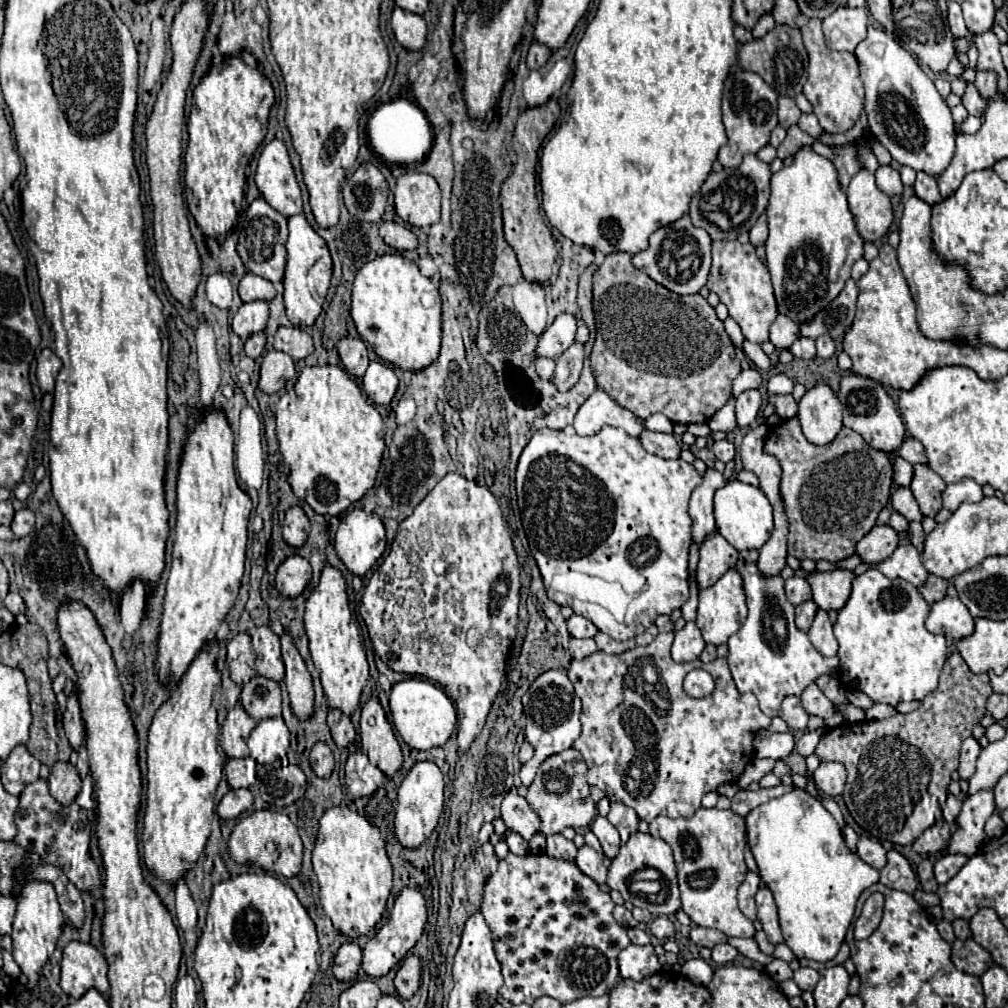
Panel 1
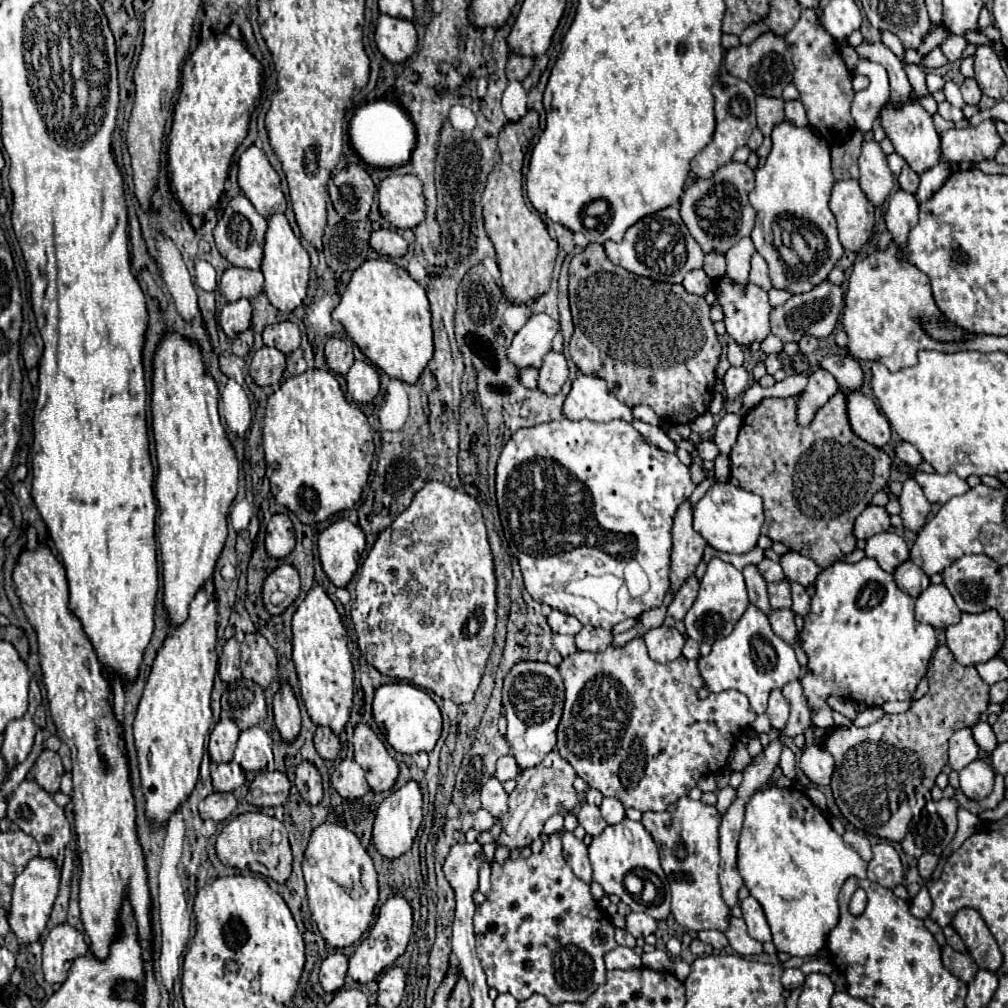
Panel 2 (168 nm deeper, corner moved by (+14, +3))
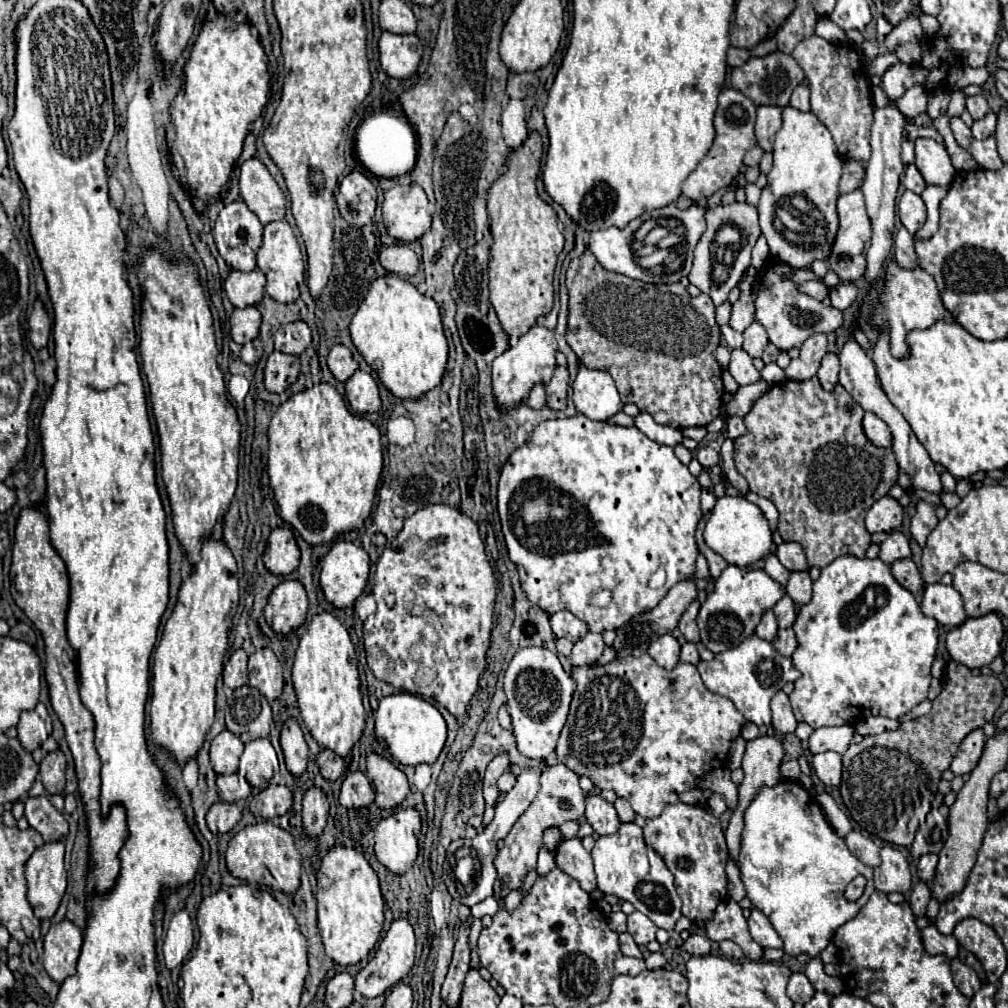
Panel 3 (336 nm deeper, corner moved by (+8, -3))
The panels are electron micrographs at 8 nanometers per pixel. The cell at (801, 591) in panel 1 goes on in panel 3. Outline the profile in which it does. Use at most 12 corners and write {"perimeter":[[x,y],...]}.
{"perimeter":[[788,595],[774,605],[780,629],[792,627],[794,603]]}

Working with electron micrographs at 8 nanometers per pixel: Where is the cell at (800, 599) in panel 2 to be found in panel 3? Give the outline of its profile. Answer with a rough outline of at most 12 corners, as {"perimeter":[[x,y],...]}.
{"perimeter":[[808,571],[790,573],[786,593],[796,605],[812,597]]}

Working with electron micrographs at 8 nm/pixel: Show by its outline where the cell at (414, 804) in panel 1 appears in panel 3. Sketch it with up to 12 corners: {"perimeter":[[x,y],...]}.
{"perimeter":[[398,809],[376,827],[376,859],[406,873],[418,855],[420,813]]}

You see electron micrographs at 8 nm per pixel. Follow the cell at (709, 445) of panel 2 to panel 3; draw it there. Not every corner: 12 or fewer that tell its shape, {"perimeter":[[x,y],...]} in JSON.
{"perimeter":[[702,447],[696,459],[704,469],[720,463],[720,455],[710,447]]}

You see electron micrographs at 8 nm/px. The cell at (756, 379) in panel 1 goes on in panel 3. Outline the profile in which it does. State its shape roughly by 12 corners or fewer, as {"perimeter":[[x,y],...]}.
{"perimeter":[[722,325],[722,335],[732,349],[742,347],[742,333]]}

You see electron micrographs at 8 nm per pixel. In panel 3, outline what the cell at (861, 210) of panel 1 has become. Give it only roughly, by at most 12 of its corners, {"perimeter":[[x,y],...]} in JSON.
{"perimeter":[[860,189],[838,197],[826,263],[840,281],[866,271],[872,235]]}

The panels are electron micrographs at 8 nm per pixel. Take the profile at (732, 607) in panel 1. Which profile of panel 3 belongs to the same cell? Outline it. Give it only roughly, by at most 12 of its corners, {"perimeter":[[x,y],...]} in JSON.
{"perimeter":[[728,565],[698,613],[720,653],[784,597],[764,569]]}

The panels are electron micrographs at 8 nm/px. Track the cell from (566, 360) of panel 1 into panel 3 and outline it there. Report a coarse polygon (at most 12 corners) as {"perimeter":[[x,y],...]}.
{"perimeter":[[556,367],[546,383],[546,401],[554,411],[566,409],[568,369]]}

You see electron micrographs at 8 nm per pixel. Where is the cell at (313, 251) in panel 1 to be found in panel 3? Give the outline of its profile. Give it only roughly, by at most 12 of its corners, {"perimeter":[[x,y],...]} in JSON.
{"perimeter":[[286,221],[264,227],[256,253],[266,293],[300,297],[304,261]]}

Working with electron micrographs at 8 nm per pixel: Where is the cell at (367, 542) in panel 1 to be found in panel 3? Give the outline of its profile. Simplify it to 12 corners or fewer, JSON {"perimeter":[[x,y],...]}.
{"perimeter":[[338,541],[320,587],[338,609],[354,607],[370,573],[368,553]]}

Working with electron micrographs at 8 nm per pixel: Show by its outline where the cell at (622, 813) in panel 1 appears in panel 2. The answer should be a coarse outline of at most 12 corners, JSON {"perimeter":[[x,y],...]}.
{"perimeter":[[604,797],[600,811],[608,825],[616,825],[626,817],[622,803]]}

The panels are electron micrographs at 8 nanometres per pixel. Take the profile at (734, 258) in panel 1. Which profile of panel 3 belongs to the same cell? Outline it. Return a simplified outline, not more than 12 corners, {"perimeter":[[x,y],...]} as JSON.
{"perimeter":[[752,323],[744,331],[744,351],[762,357],[768,333]]}

